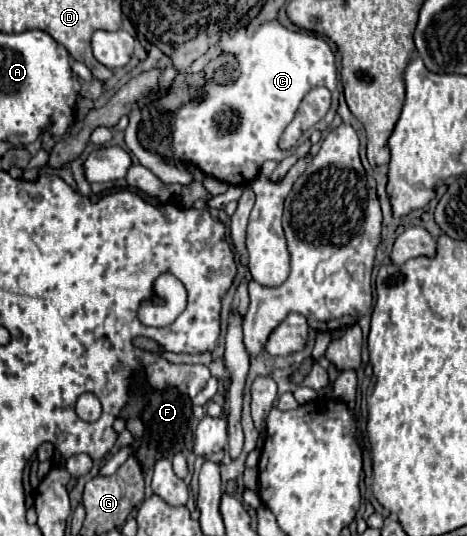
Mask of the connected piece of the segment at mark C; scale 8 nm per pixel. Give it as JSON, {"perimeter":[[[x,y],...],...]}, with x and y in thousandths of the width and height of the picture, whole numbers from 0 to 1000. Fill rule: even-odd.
{"perimeter":[[[593,37],[563,45],[542,67],[529,67],[525,52],[512,52],[495,67],[478,67],[469,86],[478,101],[503,104],[516,138],[495,160],[443,149],[426,187],[388,201],[370,246],[370,291],[482,343],[525,347],[550,332],[567,299],[593,299],[593,291],[606,299],[627,284],[627,276],[602,280],[597,257],[666,164],[696,160],[722,179],[717,104],[687,67],[623,60]],[[490,205],[512,209],[516,228],[503,246],[469,243],[460,231],[460,213]]]}

